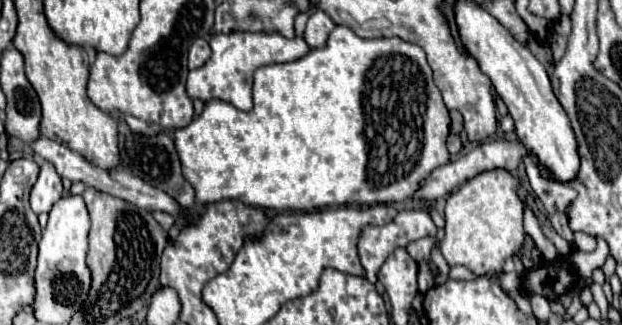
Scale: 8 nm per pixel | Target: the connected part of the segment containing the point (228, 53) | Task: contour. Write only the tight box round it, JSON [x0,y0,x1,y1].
[187,33,309,111]

